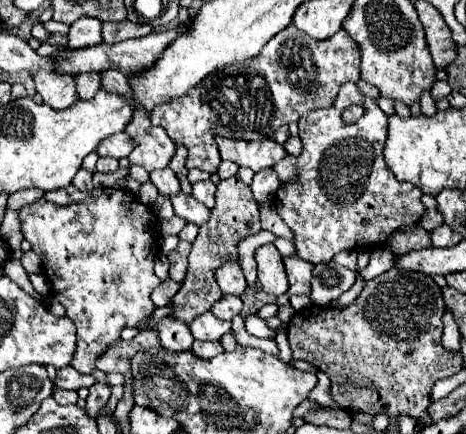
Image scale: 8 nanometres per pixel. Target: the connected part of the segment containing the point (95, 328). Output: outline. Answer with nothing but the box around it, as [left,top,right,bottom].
[19,190,161,374]

